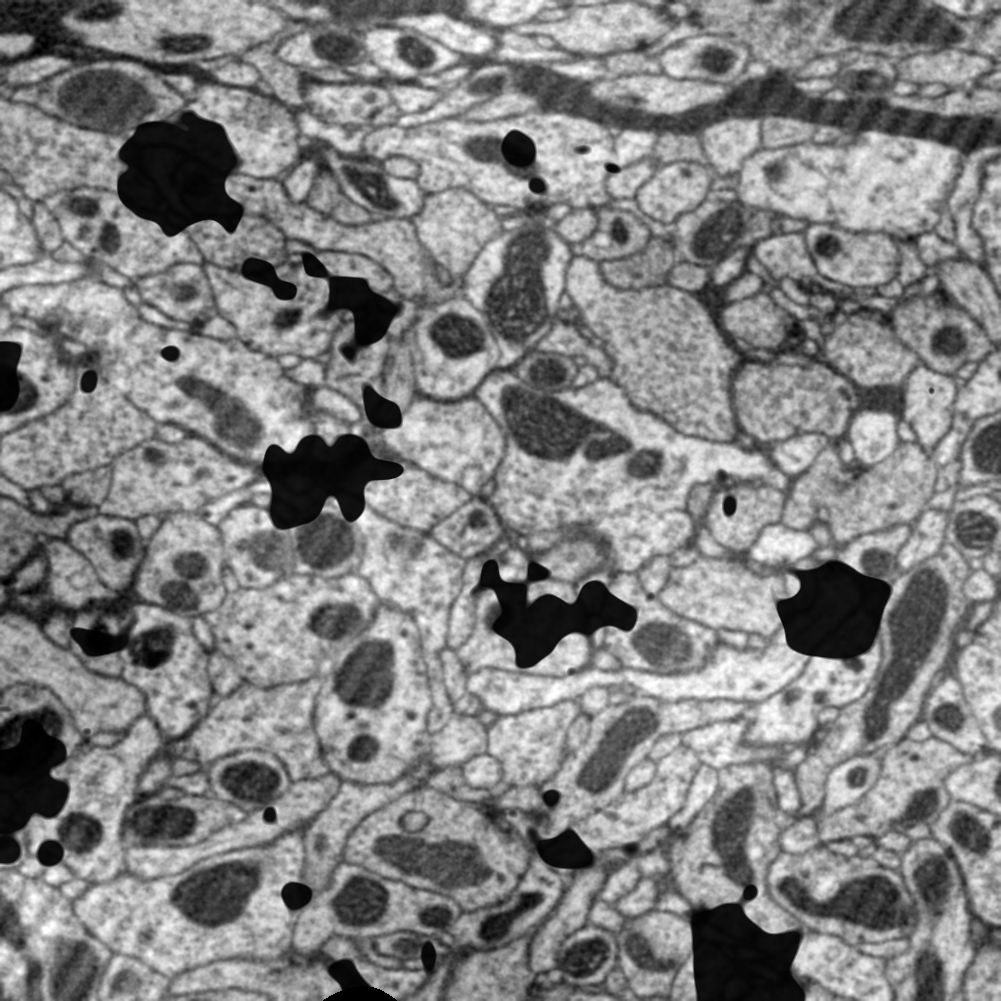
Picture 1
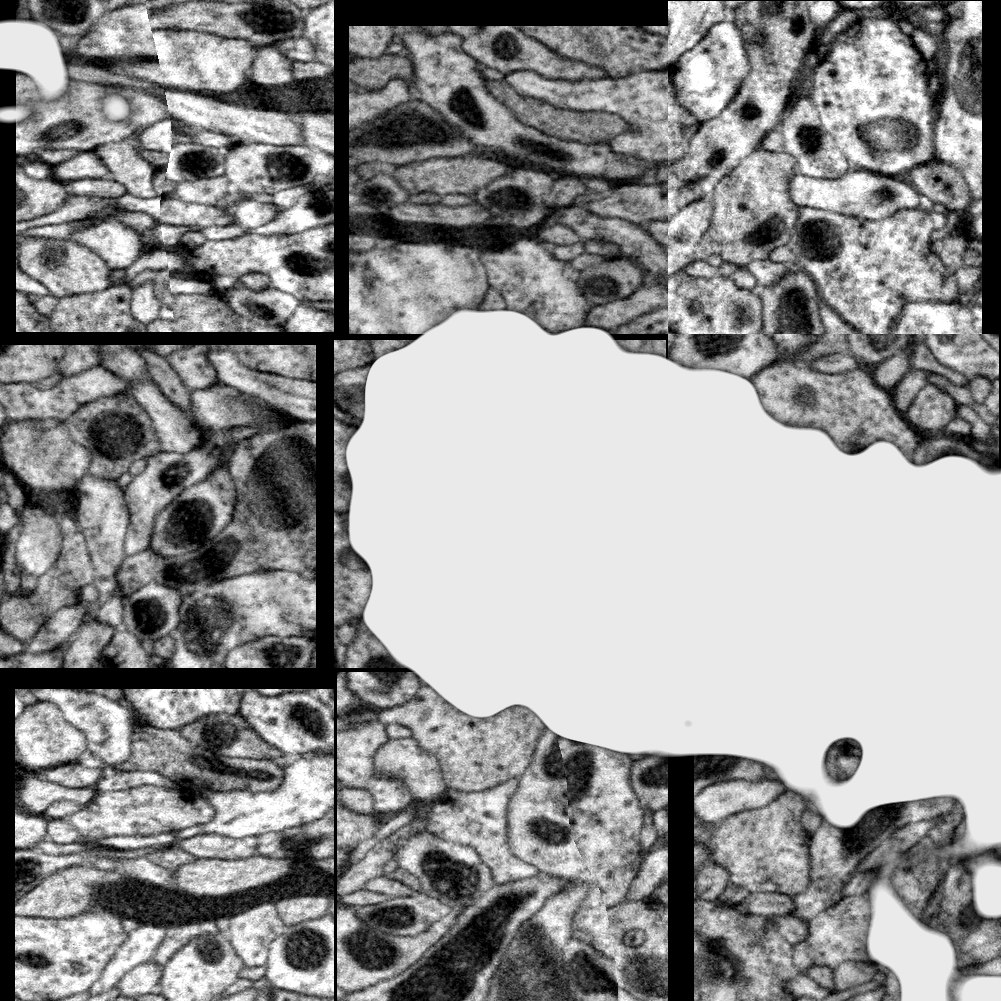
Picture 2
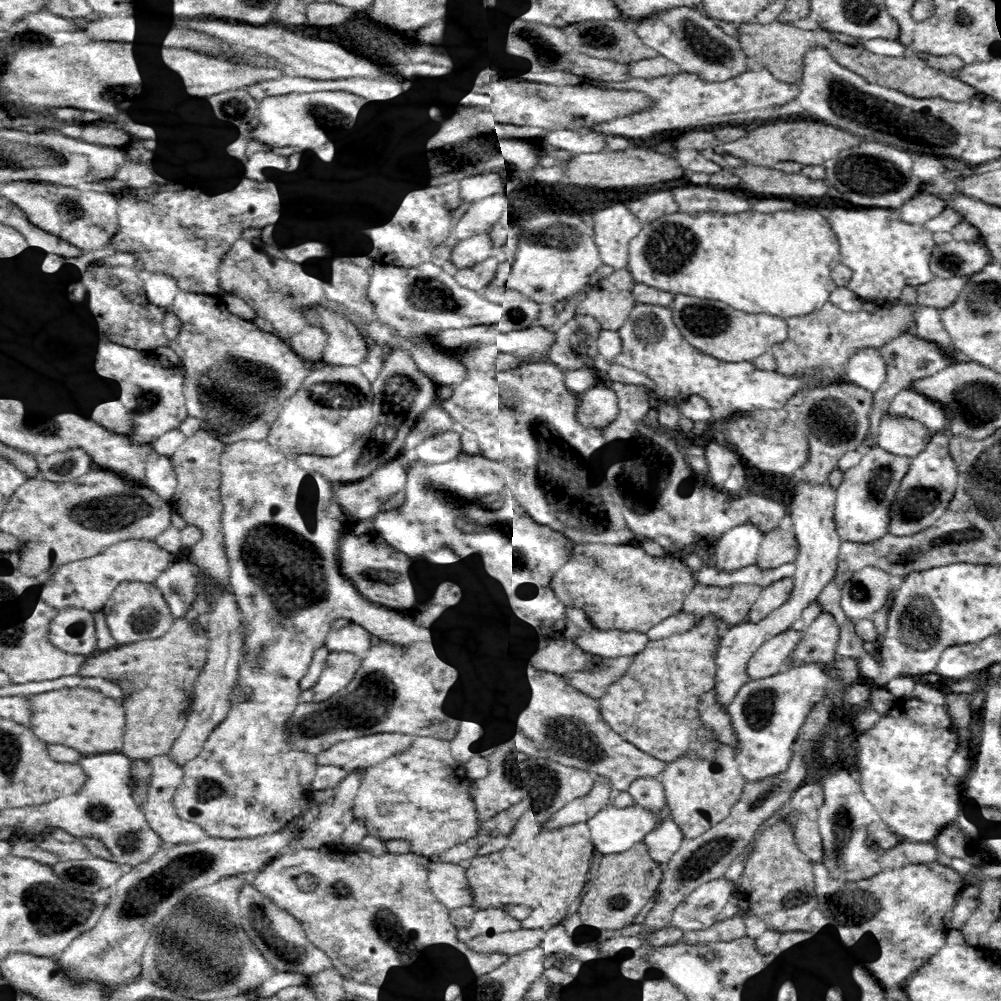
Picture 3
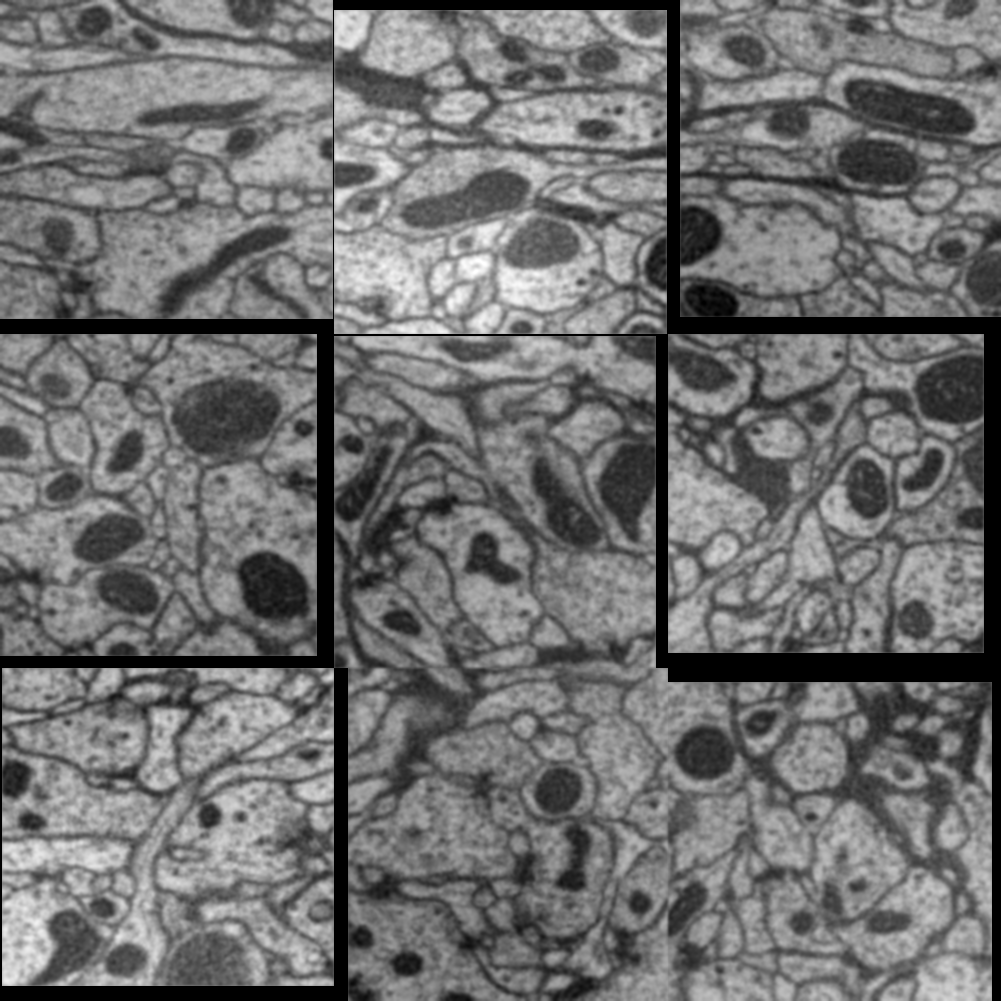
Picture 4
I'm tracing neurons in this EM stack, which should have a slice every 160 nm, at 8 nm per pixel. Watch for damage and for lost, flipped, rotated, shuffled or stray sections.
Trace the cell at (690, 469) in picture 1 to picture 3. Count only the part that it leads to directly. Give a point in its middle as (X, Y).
(478, 508)

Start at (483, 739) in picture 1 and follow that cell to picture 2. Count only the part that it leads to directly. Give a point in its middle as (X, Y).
(659, 864)

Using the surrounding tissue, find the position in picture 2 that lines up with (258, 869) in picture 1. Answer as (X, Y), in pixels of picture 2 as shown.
(477, 963)

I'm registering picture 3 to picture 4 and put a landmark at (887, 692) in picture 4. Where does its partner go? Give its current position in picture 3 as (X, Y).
(884, 678)

